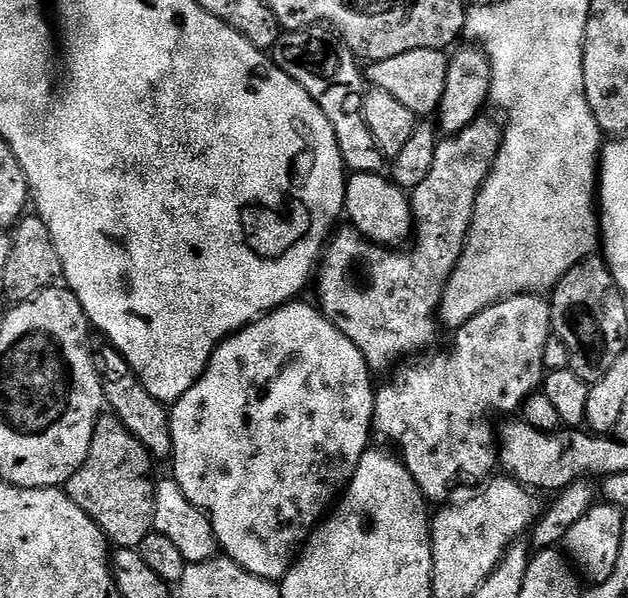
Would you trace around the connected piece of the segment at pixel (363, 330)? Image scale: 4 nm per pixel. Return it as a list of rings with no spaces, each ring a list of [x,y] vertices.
[[[483,114],[464,126],[464,130],[439,139],[432,171],[428,178],[424,178],[424,182],[420,182],[420,186],[413,188],[410,196],[412,243],[409,246],[395,250],[390,246],[373,244],[371,240],[365,240],[353,226],[339,227],[326,241],[322,259],[316,269],[317,307],[322,315],[328,317],[358,347],[360,354],[364,354],[371,373],[389,373],[399,362],[425,353],[438,336],[438,307],[442,305],[444,286],[456,262],[460,262],[460,254],[466,245],[466,235],[470,233],[476,198],[502,145],[503,125],[499,121],[497,124],[496,121],[489,120],[488,116]]]

